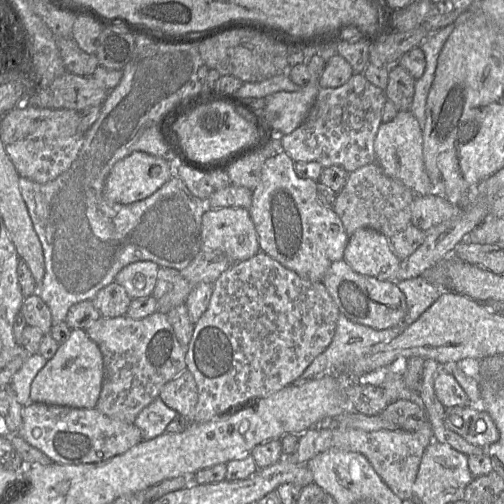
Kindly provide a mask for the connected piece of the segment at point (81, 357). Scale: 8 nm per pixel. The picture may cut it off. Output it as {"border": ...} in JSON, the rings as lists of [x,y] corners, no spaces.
{"border":[[[72,329],[69,339],[61,344],[54,357],[47,361],[31,384],[30,402],[72,408],[95,408],[104,377],[103,355],[85,330]]]}

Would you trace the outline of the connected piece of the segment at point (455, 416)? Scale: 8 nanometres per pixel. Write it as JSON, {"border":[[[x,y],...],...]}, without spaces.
{"border":[[[479,405],[445,408],[445,427],[473,446],[486,449],[499,440],[499,431],[488,412]]]}

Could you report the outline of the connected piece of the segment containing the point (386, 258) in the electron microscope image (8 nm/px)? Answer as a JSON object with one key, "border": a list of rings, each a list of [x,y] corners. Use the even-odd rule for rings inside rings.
{"border":[[[362,228],[349,236],[344,259],[359,274],[396,282],[401,260],[382,233]]]}

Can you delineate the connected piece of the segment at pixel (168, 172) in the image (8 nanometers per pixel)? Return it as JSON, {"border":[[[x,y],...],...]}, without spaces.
{"border":[[[134,152],[119,160],[104,185],[104,197],[123,205],[144,200],[173,176],[169,161],[144,152]]]}

